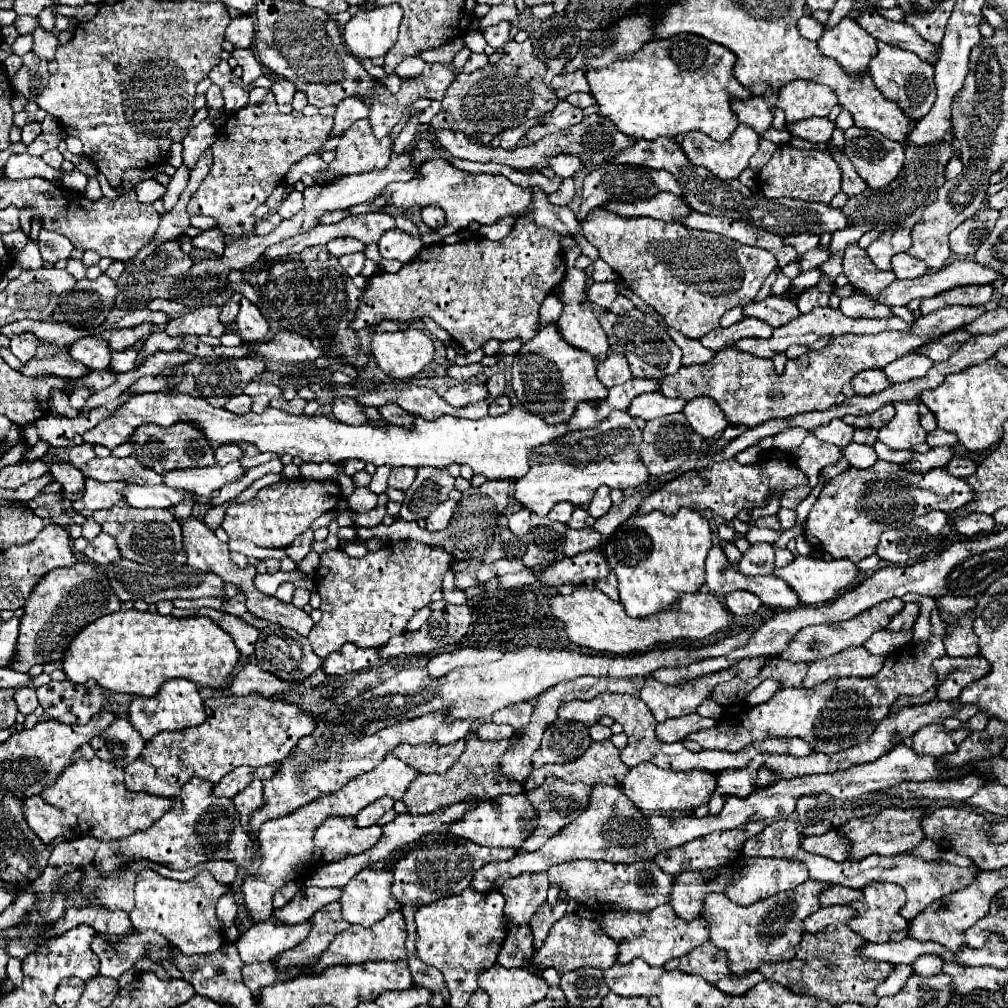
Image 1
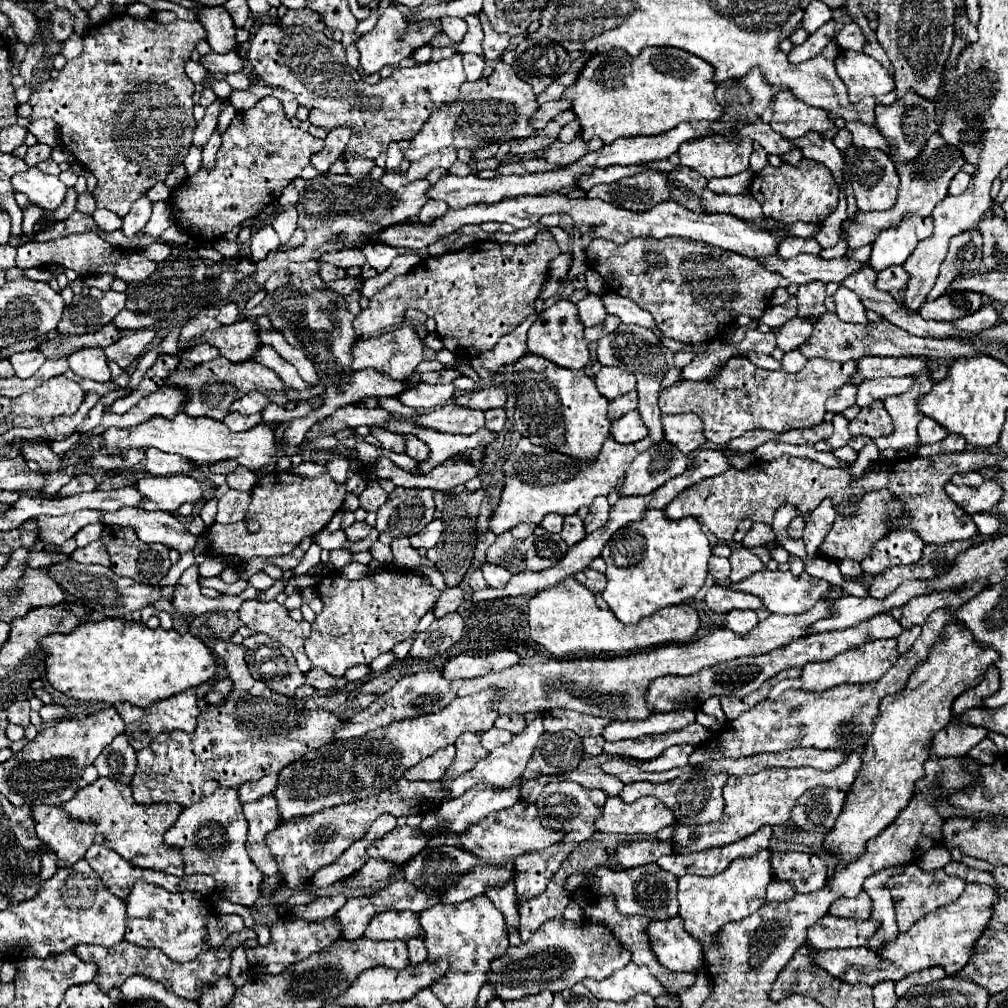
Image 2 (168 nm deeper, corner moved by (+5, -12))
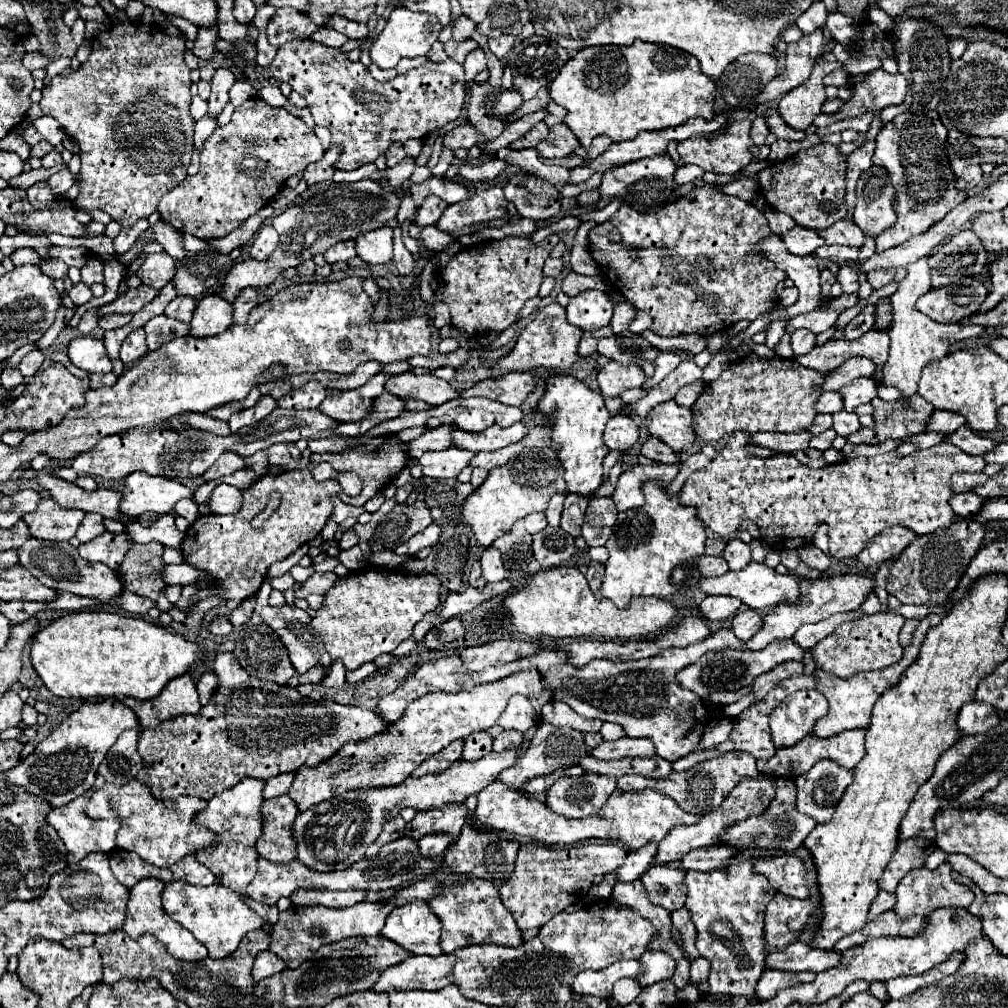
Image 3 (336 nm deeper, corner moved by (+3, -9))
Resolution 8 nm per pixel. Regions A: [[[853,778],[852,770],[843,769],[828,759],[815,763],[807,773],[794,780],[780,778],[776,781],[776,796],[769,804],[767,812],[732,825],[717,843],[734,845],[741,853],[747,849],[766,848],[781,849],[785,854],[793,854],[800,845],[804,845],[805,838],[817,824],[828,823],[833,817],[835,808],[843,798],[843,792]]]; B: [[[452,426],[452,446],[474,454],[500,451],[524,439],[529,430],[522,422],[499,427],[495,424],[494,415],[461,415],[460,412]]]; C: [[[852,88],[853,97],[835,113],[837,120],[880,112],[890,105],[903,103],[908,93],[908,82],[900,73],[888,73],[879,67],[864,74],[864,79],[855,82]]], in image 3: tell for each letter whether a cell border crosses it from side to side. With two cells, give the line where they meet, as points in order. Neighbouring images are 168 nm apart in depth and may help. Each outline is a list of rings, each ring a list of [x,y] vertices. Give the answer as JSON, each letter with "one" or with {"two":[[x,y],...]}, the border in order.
{"A":{"two":[[794,780],[796,807],[817,823]]},"B":{"two":[[494,424],[490,424],[483,430],[476,432],[462,430],[456,425],[453,427]]},"C":"one"}

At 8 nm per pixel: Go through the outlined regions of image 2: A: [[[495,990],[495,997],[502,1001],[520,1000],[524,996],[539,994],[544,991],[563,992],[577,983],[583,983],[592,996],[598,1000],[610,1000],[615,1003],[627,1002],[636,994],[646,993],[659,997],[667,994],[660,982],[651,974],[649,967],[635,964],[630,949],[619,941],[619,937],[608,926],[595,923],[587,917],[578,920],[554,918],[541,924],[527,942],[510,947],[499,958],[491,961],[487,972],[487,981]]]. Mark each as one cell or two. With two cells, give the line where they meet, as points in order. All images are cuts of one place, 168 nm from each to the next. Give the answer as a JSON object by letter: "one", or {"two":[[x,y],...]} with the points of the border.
{"A":{"two":[[632,961],[629,961],[603,979],[586,977],[582,982]]}}

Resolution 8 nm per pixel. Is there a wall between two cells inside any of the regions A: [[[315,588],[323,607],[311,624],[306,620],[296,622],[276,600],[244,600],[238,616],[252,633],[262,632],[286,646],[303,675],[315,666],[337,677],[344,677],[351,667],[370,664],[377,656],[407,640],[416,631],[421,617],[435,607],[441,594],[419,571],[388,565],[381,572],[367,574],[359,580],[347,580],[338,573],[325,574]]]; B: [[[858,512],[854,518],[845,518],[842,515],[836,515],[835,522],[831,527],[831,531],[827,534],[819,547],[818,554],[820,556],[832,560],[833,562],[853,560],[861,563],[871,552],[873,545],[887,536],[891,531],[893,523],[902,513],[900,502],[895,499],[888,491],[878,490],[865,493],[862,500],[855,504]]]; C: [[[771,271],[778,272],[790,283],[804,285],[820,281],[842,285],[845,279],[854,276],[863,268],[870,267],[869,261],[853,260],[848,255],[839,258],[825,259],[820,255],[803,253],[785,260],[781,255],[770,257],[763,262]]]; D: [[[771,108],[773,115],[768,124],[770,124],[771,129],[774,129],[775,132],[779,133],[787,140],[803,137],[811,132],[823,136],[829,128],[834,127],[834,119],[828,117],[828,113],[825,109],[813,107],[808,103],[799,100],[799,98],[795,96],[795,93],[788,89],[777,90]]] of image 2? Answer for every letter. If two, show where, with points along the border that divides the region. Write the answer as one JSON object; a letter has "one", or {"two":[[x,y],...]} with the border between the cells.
{"A":{"two":[[310,624],[311,628],[304,639],[303,650],[312,665]]},"B":"one","C":"one","D":"one"}

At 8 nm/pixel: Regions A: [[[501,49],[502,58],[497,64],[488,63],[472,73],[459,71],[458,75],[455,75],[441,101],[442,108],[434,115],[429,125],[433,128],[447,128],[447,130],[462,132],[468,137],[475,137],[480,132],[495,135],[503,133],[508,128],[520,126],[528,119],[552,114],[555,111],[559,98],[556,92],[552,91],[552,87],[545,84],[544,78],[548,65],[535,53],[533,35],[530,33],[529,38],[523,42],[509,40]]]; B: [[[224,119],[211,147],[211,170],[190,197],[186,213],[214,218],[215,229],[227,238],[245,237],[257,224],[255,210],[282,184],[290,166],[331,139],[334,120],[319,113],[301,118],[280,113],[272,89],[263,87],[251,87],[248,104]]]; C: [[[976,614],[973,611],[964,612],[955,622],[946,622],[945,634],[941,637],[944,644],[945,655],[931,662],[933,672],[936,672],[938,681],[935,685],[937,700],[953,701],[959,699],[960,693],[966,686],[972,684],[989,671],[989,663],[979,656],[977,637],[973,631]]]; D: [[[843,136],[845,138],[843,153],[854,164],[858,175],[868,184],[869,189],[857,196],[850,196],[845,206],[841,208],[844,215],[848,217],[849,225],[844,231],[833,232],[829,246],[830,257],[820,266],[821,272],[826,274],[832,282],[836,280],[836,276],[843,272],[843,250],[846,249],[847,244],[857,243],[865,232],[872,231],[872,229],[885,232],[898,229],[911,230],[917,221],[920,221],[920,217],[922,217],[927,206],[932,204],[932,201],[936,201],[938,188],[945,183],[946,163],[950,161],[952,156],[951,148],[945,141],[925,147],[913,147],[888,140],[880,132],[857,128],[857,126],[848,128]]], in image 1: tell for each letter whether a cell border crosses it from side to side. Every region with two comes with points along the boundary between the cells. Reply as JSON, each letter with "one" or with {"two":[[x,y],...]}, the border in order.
{"A":"one","B":"one","C":{"two":[[945,655],[962,656],[978,656]]},"D":{"two":[[905,145],[904,161],[898,174],[886,186],[869,189]]}}

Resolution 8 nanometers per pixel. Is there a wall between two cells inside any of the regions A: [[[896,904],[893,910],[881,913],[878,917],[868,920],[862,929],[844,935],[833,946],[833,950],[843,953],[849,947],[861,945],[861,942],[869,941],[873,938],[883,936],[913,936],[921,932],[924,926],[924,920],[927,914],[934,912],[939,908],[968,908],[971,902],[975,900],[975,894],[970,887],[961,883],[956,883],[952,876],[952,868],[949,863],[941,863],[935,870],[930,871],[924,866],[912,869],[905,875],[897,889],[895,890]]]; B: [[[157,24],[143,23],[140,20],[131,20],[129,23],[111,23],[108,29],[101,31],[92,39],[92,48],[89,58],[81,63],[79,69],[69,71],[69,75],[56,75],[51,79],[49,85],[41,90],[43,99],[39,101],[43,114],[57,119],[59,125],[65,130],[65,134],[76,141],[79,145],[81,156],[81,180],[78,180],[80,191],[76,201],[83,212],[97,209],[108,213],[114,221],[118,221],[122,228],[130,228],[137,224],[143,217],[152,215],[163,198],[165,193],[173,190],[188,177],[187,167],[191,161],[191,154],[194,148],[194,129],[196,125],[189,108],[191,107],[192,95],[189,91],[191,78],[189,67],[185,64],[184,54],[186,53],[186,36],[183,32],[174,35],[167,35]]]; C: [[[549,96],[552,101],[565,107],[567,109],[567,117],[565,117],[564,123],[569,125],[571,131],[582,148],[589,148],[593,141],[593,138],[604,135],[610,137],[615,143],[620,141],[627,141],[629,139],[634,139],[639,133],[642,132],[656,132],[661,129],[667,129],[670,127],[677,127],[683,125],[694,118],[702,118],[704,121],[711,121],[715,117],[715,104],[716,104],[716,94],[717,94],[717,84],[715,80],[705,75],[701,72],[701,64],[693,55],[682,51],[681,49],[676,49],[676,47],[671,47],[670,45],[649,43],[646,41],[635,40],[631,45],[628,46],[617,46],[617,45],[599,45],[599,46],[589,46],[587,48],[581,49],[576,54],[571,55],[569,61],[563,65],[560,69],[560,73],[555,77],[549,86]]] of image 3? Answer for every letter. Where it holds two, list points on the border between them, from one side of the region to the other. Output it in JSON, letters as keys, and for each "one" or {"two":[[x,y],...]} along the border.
{"A":{"two":[[893,910],[898,918],[906,918],[915,914],[924,917]]},"B":"one","C":"one"}

